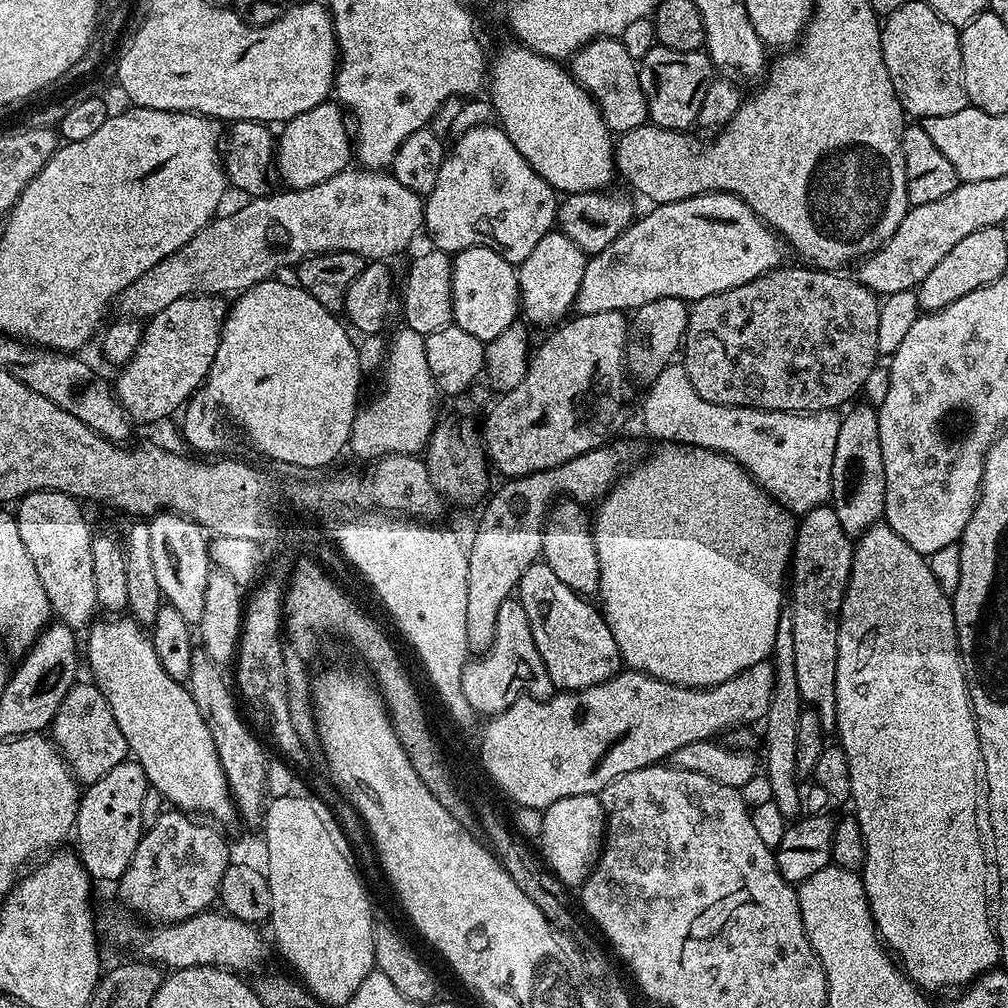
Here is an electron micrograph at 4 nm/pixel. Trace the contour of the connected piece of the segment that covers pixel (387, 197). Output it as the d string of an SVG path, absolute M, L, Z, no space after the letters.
M352 166L345 171L334 174L334 178L326 178L326 182L318 182L318 186L283 191L273 191L271 194L249 199L247 201L249 204L242 205L237 212L232 212L229 216L224 216L225 214L217 215L212 223L207 224L198 234L194 234L194 238L190 238L190 242L186 242L186 246L182 246L174 254L162 258L162 262L158 262L158 266L152 266L146 274L142 274L142 278L138 278L130 286L126 286L126 290L120 293L118 297L118 305L120 304L119 315L124 318L131 318L137 322L144 322L158 314L160 310L165 309L166 306L170 305L170 302L175 302L181 297L193 297L197 294L223 297L225 295L224 292L239 294L245 292L248 288L253 288L255 284L260 284L264 280L273 279L277 275L276 268L290 267L289 269L291 269L293 266L299 265L301 260L322 252L353 252L361 256L366 262L384 262L389 259L387 256L398 255L419 232L421 235L424 228L424 200L422 197L414 190L406 190L406 186L402 186L402 182L398 182L384 170L361 170L359 167Z

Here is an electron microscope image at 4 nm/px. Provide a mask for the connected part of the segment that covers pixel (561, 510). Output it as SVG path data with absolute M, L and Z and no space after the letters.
M567 498L561 499L549 511L544 525L544 537L542 538L543 563L554 570L554 574L560 581L566 582L570 590L585 598L592 598L600 591L600 571L598 570L598 550L594 546L593 521L590 512L583 504Z

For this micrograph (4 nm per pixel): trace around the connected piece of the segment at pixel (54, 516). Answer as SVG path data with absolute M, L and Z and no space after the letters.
M31 492L20 497L14 508L18 534L22 534L26 554L30 554L34 570L38 570L38 578L42 578L42 590L50 598L52 615L73 630L87 629L98 612L92 557L94 529L80 507L77 497L64 492Z

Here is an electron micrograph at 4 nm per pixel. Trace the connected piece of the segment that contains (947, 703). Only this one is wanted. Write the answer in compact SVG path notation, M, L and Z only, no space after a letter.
M881 522L881 523L879 523L879 524L875 524L875 525L874 525L874 526L870 526L870 530L866 530L866 531L865 531L865 532L864 532L864 533L862 533L862 534L861 534L861 535L860 535L860 537L858 537L858 543L857 543L857 544L856 544L856 545L855 545L855 548L854 548L854 551L853 551L853 553L852 553L852 577L851 577L851 578L850 578L850 582L849 582L849 583L848 583L848 589L847 589L847 590L846 590L846 594L845 594L845 595L844 595L844 601L843 601L843 602L842 602L842 610L841 610L841 611L840 611L840 629L839 629L839 630L838 630L838 674L837 674L837 675L836 675L836 731L835 731L835 735L836 735L836 736L837 736L837 737L839 737L839 736L840 736L840 740L838 740L838 747L839 747L839 748L841 748L841 749L842 749L842 751L844 751L844 752L845 752L845 756L846 756L846 762L847 762L847 763L848 763L848 764L849 764L849 772L850 772L850 786L851 786L851 787L852 787L852 794L851 794L851 799L850 799L850 804L851 804L851 806L852 806L852 805L853 805L853 806L854 806L854 807L856 807L856 809L854 809L854 815L855 815L855 818L856 818L856 821L857 821L857 822L858 822L858 826L859 826L859 827L860 827L860 829L861 829L861 830L862 830L862 838L863 838L863 839L864 839L864 866L863 866L863 869L862 869L862 879L863 879L863 881L864 881L864 889L865 889L865 890L866 890L866 894L867 894L867 895L868 895L868 901L869 901L869 902L870 902L870 910L871 910L871 911L872 911L872 920L873 920L873 921L874 921L874 923L876 923L876 930L877 930L877 933L878 933L878 935L879 935L879 937L880 937L880 939L881 939L881 941L882 941L882 943L883 943L883 945L884 945L884 947L885 947L885 949L887 949L887 951L888 951L888 952L889 952L889 953L891 953L891 955L892 955L892 956L893 956L893 957L895 957L895 959L896 959L896 960L897 960L897 961L898 961L898 964L899 964L899 967L901 967L901 968L903 968L903 969L904 969L904 975L906 975L906 976L909 976L909 977L910 977L910 979L911 979L911 980L912 980L912 983L913 983L913 984L915 984L915 985L916 985L916 987L917 987L917 988L919 988L919 989L921 989L921 990L923 990L923 991L924 991L924 992L925 992L925 993L928 993L928 994L933 994L933 993L932 993L932 992L940 992L940 991L942 991L942 990L943 990L943 988L956 988L956 987L957 987L957 988L956 988L956 989L959 989L959 988L960 988L960 987L961 987L961 986L967 986L967 985L969 985L969 984L971 984L971 983L972 983L972 981L974 981L974 980L976 980L976 979L978 979L978 977L980 977L980 976L982 976L982 975L984 975L984 973L985 973L985 972L990 972L990 971L993 971L993 969L995 969L995 968L996 968L996 967L997 967L997 965L999 965L999 964L1000 964L1000 939L998 939L998 937L997 937L997 936L996 936L996 929L995 929L995 927L994 927L994 924L993 924L993 921L992 921L992 920L991 920L991 919L990 919L990 912L989 912L989 916L988 916L988 868L989 868L989 872L990 872L990 860L989 860L989 857L988 857L988 860L987 860L987 858L986 858L986 857L984 857L984 844L983 844L983 842L982 842L982 841L980 841L980 824L979 824L979 822L978 822L978 821L976 821L976 776L977 776L977 780L978 780L978 773L979 773L979 772L980 772L980 771L981 771L981 768L982 768L982 761L981 761L981 758L980 758L980 739L979 739L979 738L978 738L978 730L977 730L977 729L976 729L976 719L975 719L975 718L974 718L974 714L973 714L973 713L972 713L972 700L971 700L971 698L969 698L969 697L968 697L968 683L967 683L967 682L966 682L966 678L965 678L965 677L964 677L964 661L963 661L963 660L961 660L961 659L960 659L960 643L959 643L959 642L958 642L958 638L957 638L957 637L956 637L956 623L955 623L955 622L954 622L954 610L953 610L953 609L952 609L952 602L951 602L951 599L950 599L950 596L949 596L949 593L947 593L947 592L944 592L944 591L943 591L943 590L942 590L942 586L938 586L938 582L937 582L937 581L936 581L936 579L935 579L935 578L934 578L934 574L930 574L930 566L929 566L929 565L928 565L928 561L927 561L927 559L926 559L926 558L925 558L925 556L923 556L923 555L922 555L922 554L918 554L918 550L914 550L914 549L913 549L913 548L911 548L911 547L910 547L910 546L906 546L906 542L902 542L902 538L898 538L898 534L894 534L894 530L893 530L893 529L892 529L892 527L891 527L891 526L889 526L889 524L888 524L888 523L887 523L887 522Z

